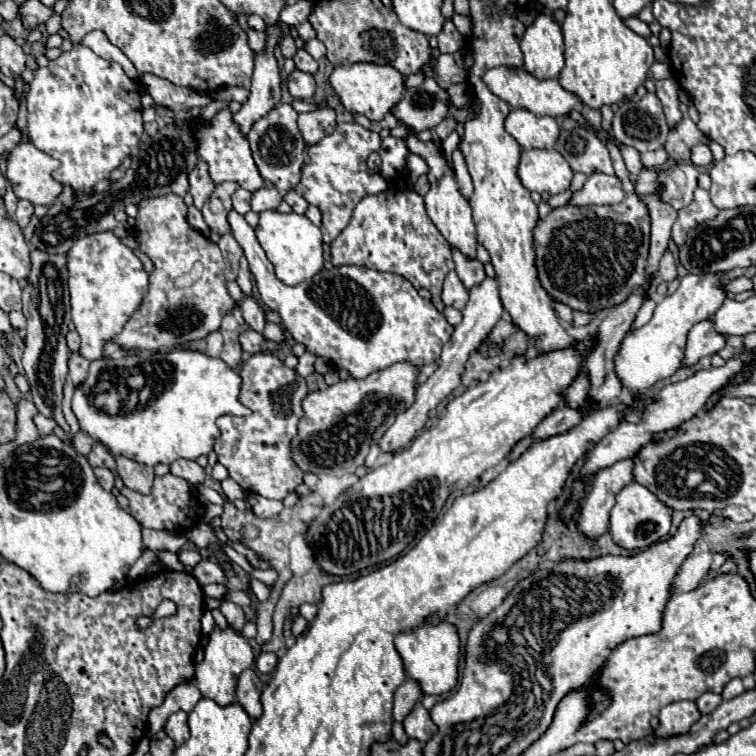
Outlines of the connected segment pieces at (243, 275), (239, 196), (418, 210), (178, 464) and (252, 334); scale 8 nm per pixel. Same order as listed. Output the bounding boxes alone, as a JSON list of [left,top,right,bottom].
[[238,258,252,296],[232,188,252,214],[330,188,452,296],[170,458,204,484],[240,330,278,354]]

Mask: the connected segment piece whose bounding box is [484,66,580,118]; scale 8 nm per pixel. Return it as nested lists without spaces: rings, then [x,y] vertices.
[[[492,68],[484,74],[484,82],[488,88],[510,104],[510,108],[524,108],[534,112],[536,116],[552,116],[552,118],[566,118],[572,110],[580,108],[580,98],[560,86],[560,82],[554,80],[538,80],[532,74],[524,72],[522,68]]]

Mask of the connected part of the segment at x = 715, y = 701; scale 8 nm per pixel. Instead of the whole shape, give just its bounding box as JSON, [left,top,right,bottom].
[696,692,722,714]

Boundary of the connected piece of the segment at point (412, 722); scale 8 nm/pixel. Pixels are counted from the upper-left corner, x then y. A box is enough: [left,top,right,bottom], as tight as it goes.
[404,702,436,742]

